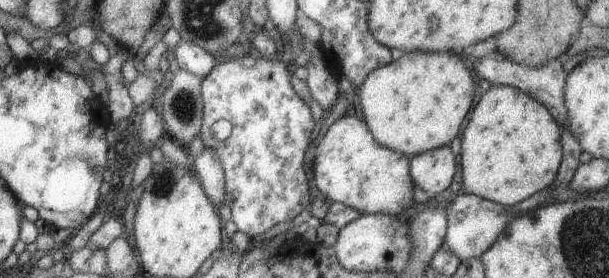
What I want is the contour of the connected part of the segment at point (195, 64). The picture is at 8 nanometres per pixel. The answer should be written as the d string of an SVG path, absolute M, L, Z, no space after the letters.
M181 40L174 48L173 57L178 67L201 79L207 77L207 73L218 60L190 41Z

